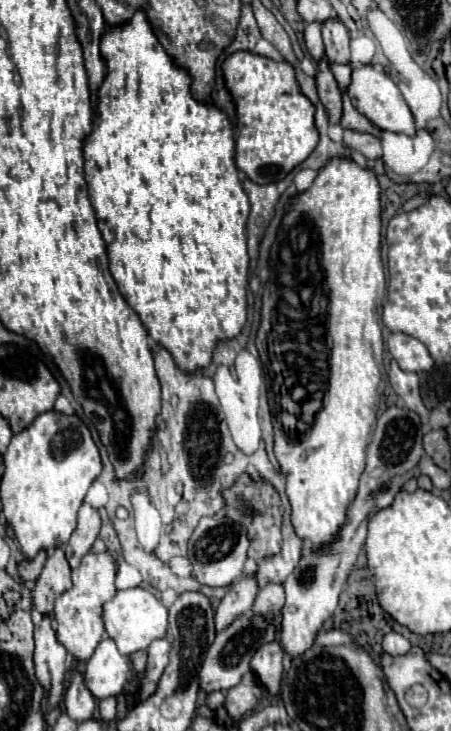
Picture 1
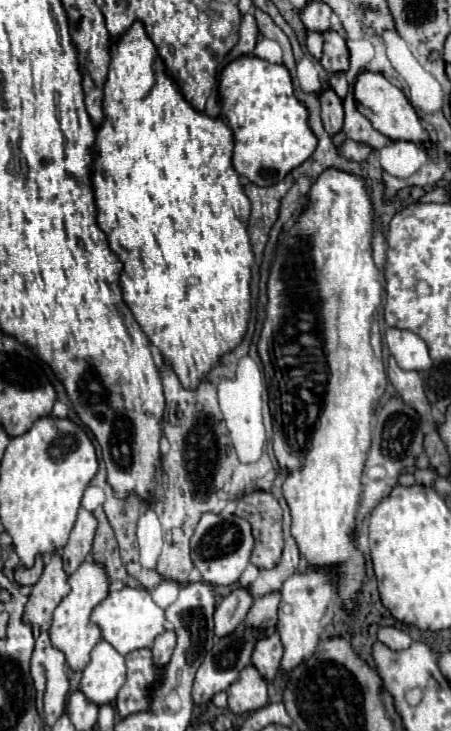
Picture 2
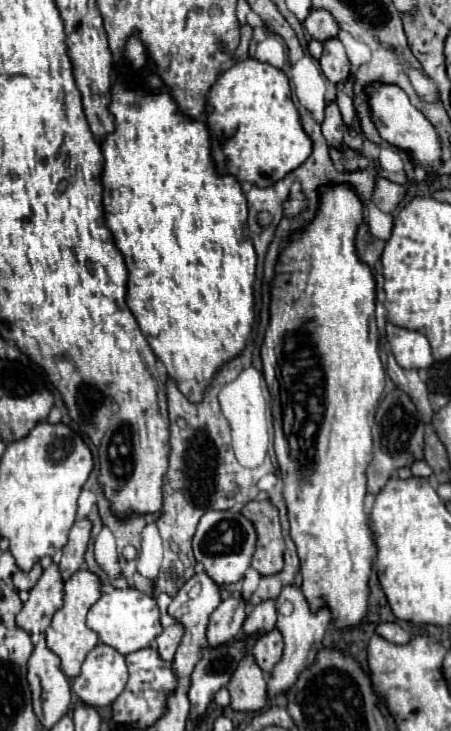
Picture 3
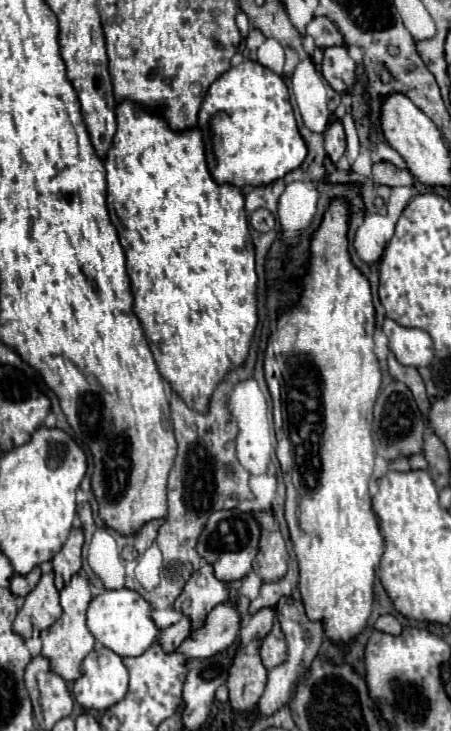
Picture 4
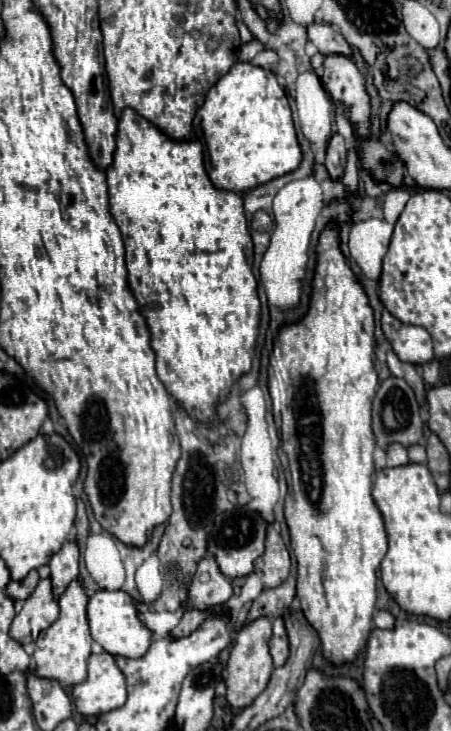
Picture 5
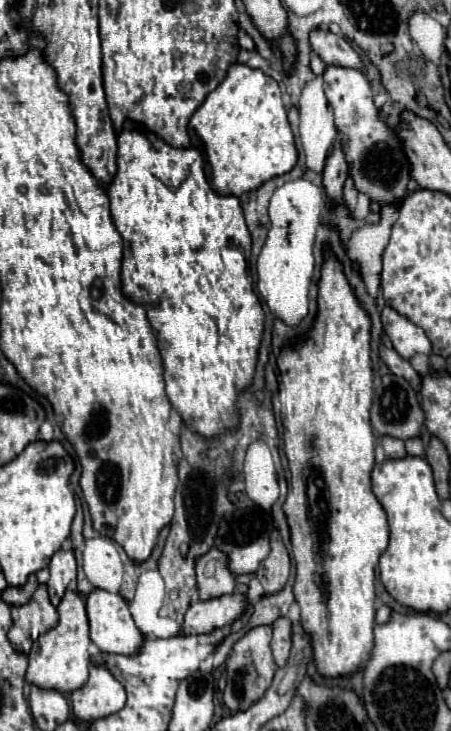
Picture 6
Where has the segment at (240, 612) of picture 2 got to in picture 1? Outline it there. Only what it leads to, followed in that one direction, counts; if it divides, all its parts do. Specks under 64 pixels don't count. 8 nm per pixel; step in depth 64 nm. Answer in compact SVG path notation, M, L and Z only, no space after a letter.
M242 576L234 584L230 584L228 594L220 600L216 608L216 630L228 628L238 616L246 614L252 608L252 602L258 594L256 578L254 576Z

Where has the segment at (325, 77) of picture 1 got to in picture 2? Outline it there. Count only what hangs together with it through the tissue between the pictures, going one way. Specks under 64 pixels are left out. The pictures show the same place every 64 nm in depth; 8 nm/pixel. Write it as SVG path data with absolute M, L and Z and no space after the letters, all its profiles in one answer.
M330 88L320 96L322 104L322 124L324 130L330 136L336 136L342 130L344 124L344 110L342 110L342 100L336 96L336 92Z

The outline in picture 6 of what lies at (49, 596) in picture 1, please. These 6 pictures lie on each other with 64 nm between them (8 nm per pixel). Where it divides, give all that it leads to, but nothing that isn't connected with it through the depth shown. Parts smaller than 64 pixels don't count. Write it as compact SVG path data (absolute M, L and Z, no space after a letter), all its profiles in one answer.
M40 584L36 594L32 596L32 600L28 604L20 606L20 616L12 624L8 638L18 652L28 654L32 648L32 642L40 634L54 628L56 624L58 624L58 612L48 598L46 586Z

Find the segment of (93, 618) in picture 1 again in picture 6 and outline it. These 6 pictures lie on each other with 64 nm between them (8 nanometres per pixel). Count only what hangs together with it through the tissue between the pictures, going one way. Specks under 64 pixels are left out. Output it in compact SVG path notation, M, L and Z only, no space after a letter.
M68 590L58 606L60 622L56 628L42 634L30 654L28 654L28 670L26 670L26 684L34 684L42 690L56 690L56 692L74 692L88 682L88 668L90 668L90 636L88 636L88 616L84 600L78 592Z

